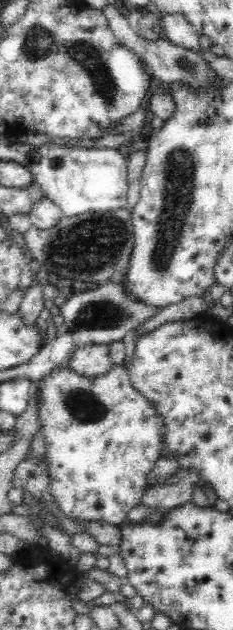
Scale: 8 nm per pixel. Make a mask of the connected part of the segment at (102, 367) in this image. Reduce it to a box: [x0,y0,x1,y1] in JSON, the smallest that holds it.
[69,344,113,379]

